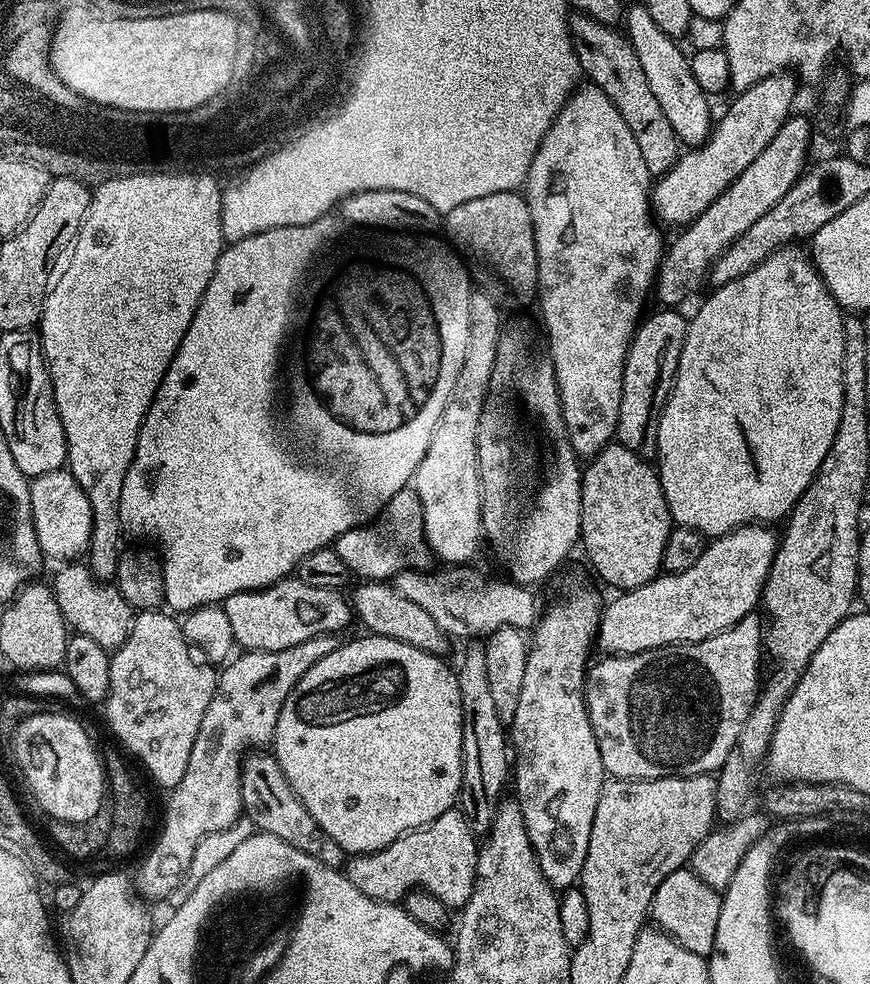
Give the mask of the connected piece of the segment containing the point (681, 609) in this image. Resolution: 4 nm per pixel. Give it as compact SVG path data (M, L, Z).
M761 523L759 524L745 524L742 528L735 528L733 532L728 532L724 536L717 536L715 539L711 541L707 546L702 550L702 558L698 558L698 562L694 562L694 566L689 566L688 569L682 570L681 572L673 572L671 574L661 574L659 576L655 576L653 580L650 582L646 582L642 586L638 586L637 588L630 588L619 593L620 596L616 601L613 602L612 605L605 607L603 609L602 615L600 617L600 630L598 633L598 648L601 648L601 653L607 654L609 656L633 656L634 654L638 654L639 652L645 652L646 650L650 650L651 648L664 648L667 644L693 644L694 642L703 642L706 638L710 638L714 634L718 634L722 630L726 630L730 626L734 626L737 622L742 619L744 616L751 616L753 613L757 611L758 605L761 603L762 597L764 595L764 583L766 582L766 578L768 577L768 571L770 570L770 566L774 562L774 554L776 553L776 545L778 543L777 533L772 533L773 529L771 527L765 526Z

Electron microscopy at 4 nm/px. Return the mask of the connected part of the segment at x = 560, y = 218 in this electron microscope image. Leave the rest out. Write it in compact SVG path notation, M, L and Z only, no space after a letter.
M577 87L568 97L564 109L554 118L550 130L544 135L534 154L534 162L530 162L526 185L526 199L534 222L534 242L538 250L538 305L540 304L540 316L544 319L542 332L546 337L548 355L552 357L552 365L556 370L556 385L560 391L560 405L564 411L566 435L572 444L572 449L580 458L597 456L607 444L613 443L618 422L618 410L622 402L622 378L624 377L628 344L632 341L632 335L636 333L636 329L645 315L644 307L648 304L648 296L650 300L653 295L656 273L660 271L660 262L664 259L666 251L666 240L660 237L661 225L654 219L652 207L654 180L646 170L642 150L638 150L638 142L634 142L634 134L630 134L630 126L626 126L622 114L618 114L614 102L610 102L610 98L601 88L587 87Z

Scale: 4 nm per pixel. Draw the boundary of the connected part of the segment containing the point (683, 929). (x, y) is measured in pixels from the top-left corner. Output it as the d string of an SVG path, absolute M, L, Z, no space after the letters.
M685 866L674 870L658 886L652 899L650 920L659 931L671 936L686 950L705 958L712 955L714 938L718 930L718 914L720 913L721 893L710 886Z

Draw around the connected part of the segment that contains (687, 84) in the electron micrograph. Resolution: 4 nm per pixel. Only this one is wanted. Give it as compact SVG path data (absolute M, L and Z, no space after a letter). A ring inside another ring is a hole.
M636 2L632 9L629 7L623 13L622 28L628 41L634 46L634 54L638 54L638 63L642 65L654 98L658 98L666 118L670 118L670 126L674 126L681 145L703 144L714 127L714 115L708 109L708 93L702 90L702 86L698 86L698 82L694 82L692 65L686 52L684 56L683 50L676 45L679 43L667 36L662 26L654 22L654 18L650 18L650 10L642 2Z

